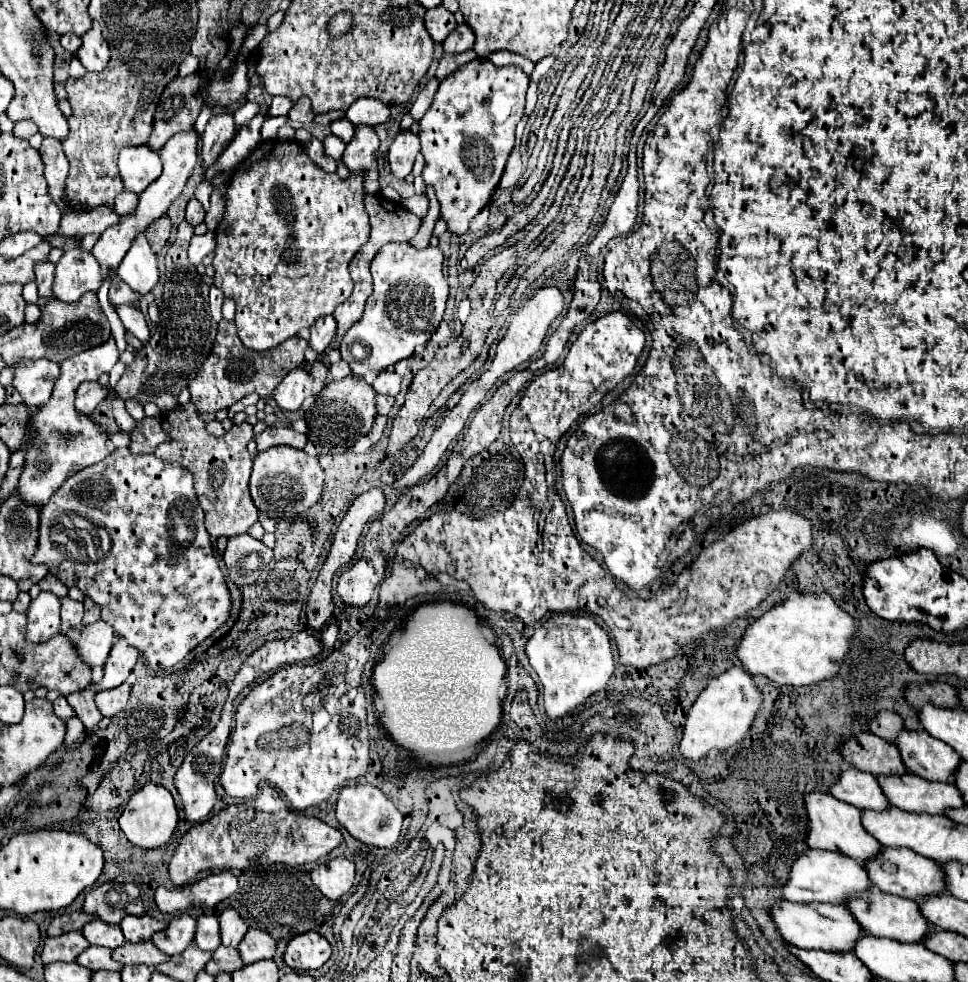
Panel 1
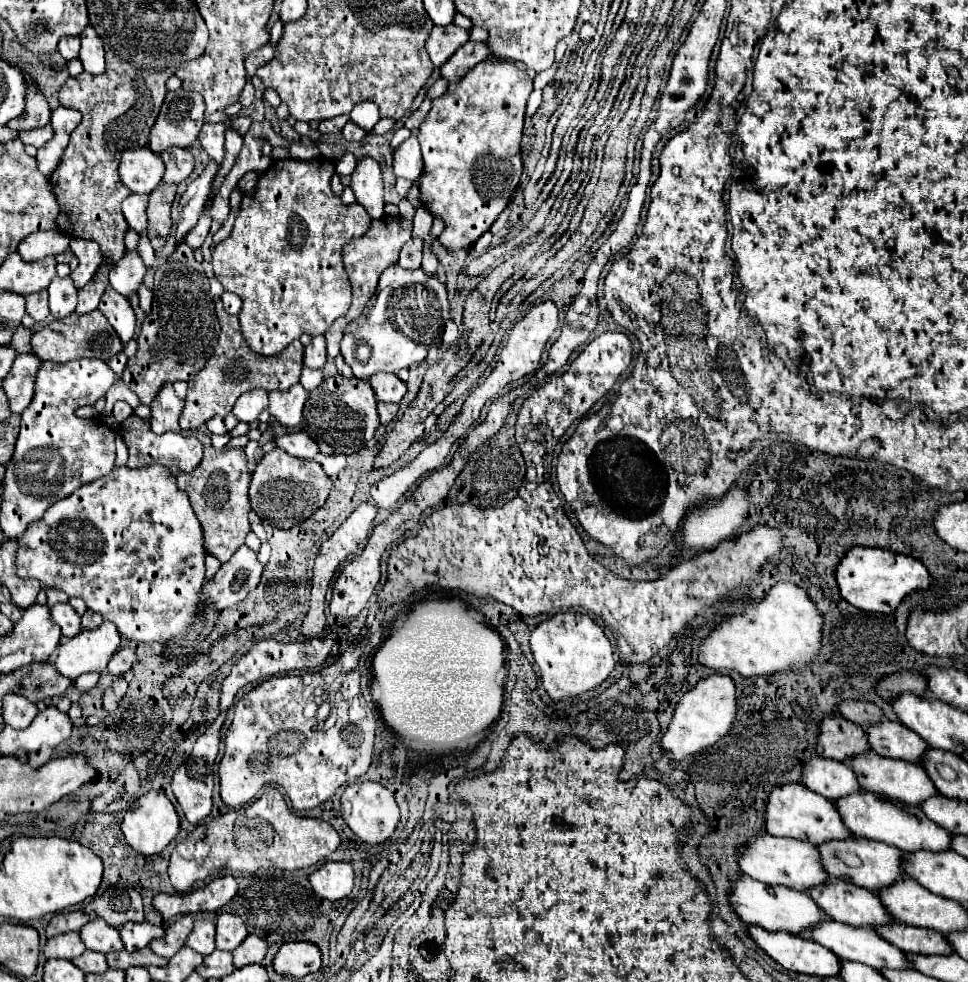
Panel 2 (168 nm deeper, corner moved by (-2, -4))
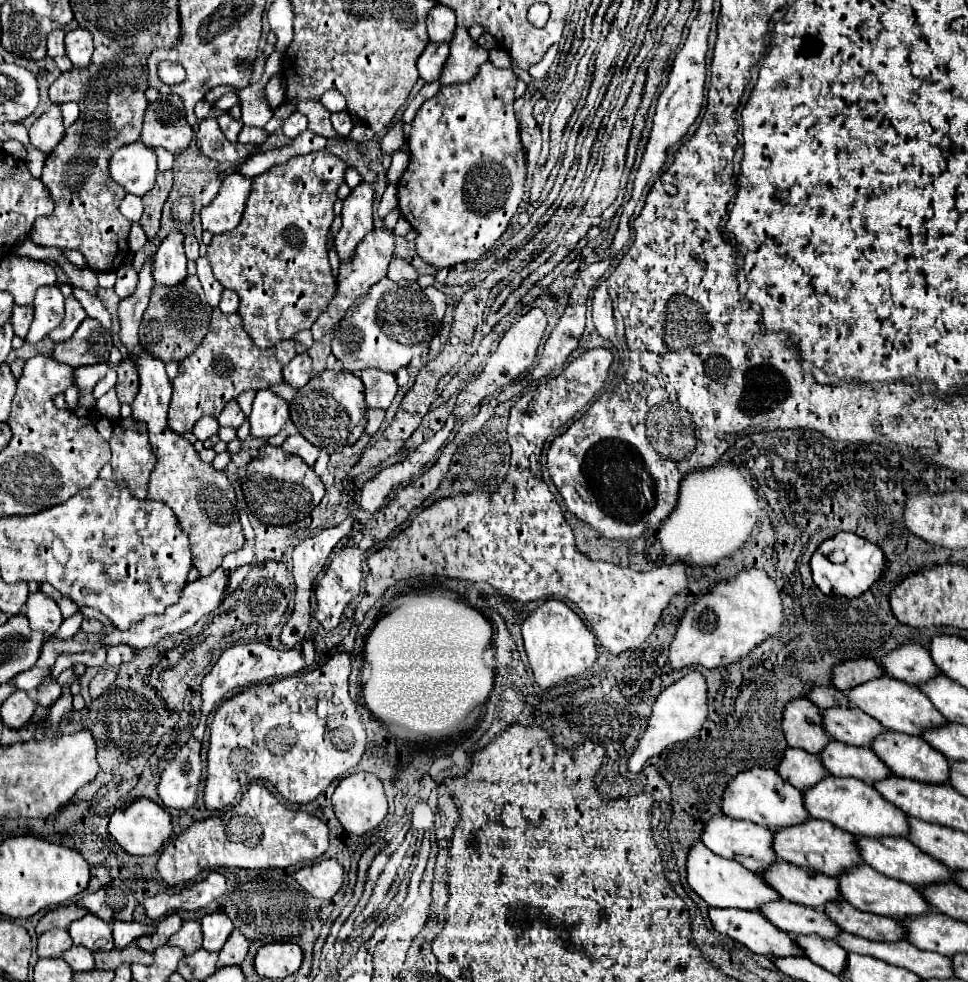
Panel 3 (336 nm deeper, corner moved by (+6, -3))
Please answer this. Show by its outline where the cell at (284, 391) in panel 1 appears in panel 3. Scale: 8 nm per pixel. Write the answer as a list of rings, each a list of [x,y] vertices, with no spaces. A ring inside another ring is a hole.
[[[258,391],[252,403],[252,413],[248,415],[250,435],[256,439],[272,437],[284,429],[290,421],[288,403],[274,395],[272,391]]]

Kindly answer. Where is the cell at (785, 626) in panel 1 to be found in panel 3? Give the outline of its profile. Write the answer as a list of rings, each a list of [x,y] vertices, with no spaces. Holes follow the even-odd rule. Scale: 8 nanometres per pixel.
[[[760,569],[740,571],[736,577],[718,581],[710,591],[696,595],[696,601],[684,611],[670,643],[670,667],[676,671],[690,665],[716,669],[734,663],[766,637],[776,635],[780,621],[782,607],[776,583]]]

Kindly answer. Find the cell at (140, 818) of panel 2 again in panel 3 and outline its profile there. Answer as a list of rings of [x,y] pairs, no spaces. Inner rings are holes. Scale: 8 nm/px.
[[[138,799],[126,809],[116,809],[108,823],[108,833],[116,839],[116,843],[130,855],[152,855],[156,853],[164,841],[172,835],[172,819],[170,813],[164,811],[158,803],[150,799]]]

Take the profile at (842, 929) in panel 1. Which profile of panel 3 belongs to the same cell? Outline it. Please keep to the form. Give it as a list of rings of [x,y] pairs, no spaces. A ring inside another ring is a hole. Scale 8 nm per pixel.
[[[700,841],[692,843],[692,847],[688,849],[688,859],[686,859],[686,881],[690,885],[690,889],[702,897],[708,905],[712,907],[736,907],[736,909],[758,909],[760,905],[764,905],[764,901],[778,901],[782,897],[778,897],[778,893],[774,889],[770,889],[760,875],[756,873],[748,873],[748,869],[744,869],[742,865],[736,865],[736,861],[728,861],[724,857],[716,857],[716,853],[712,853],[710,849],[704,849],[704,845],[700,845]]]

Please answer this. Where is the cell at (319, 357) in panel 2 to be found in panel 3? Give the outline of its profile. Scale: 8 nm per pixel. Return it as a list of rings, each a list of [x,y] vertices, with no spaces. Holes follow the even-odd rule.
[[[302,353],[302,355],[296,355],[284,369],[282,369],[282,375],[284,375],[284,383],[290,385],[292,389],[300,389],[308,383],[308,379],[314,377],[312,373],[312,359]]]

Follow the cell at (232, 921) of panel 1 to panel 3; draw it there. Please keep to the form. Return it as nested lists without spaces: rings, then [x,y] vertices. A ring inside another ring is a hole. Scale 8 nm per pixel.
[[[212,913],[212,915],[202,917],[200,927],[202,927],[202,937],[204,937],[202,947],[206,951],[218,951],[234,929],[232,921],[224,913]]]

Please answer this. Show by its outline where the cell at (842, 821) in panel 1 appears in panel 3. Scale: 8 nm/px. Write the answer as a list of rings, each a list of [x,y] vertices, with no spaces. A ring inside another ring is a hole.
[[[746,769],[732,777],[722,795],[722,811],[732,819],[746,819],[758,823],[766,829],[780,829],[788,825],[798,825],[808,819],[808,811],[802,803],[802,791],[788,785],[774,769]]]

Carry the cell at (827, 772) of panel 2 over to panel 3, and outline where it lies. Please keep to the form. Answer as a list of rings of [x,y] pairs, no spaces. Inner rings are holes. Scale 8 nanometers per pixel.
[[[792,747],[784,749],[784,755],[776,771],[784,781],[788,781],[800,791],[808,789],[808,785],[816,785],[828,775],[828,771],[820,765],[818,755],[812,755],[804,749],[792,749]]]

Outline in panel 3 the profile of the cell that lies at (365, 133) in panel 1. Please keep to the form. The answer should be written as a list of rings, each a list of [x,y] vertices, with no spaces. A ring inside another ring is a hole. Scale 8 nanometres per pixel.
[[[360,183],[344,201],[342,227],[334,239],[334,249],[340,261],[350,261],[356,253],[358,243],[374,229],[372,201],[374,201],[374,191],[368,183]]]

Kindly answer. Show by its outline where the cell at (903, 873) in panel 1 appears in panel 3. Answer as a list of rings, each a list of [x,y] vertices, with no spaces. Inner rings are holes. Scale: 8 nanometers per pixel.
[[[808,817],[800,825],[776,829],[774,839],[772,839],[772,849],[776,853],[776,859],[788,861],[788,863],[798,865],[798,867],[808,867],[812,871],[814,871],[814,855],[820,855],[822,865],[818,867],[818,871],[822,871],[822,873],[826,873],[830,877],[838,877],[842,871],[862,863],[854,841],[856,841],[856,837],[852,837],[852,833],[844,833],[842,829],[836,829],[828,821]]]

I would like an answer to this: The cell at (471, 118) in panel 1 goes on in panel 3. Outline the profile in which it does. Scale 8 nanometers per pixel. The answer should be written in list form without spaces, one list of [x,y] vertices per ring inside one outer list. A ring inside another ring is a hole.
[[[484,63],[476,81],[440,87],[440,91],[422,105],[412,121],[408,135],[410,165],[398,181],[398,207],[402,217],[418,233],[414,239],[418,257],[436,271],[484,257],[504,235],[522,201],[526,185],[526,153],[512,109],[514,87],[516,75],[512,69],[498,69],[492,63]]]

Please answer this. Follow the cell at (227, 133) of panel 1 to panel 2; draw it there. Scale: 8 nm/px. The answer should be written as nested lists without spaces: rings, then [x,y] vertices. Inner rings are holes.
[[[210,160],[204,168],[204,172],[192,182],[188,184],[186,192],[180,198],[180,216],[182,220],[178,220],[178,232],[176,232],[176,240],[180,242],[184,238],[184,234],[188,234],[188,230],[196,224],[196,218],[200,216],[208,194],[210,194],[210,184],[218,172],[218,162]]]

